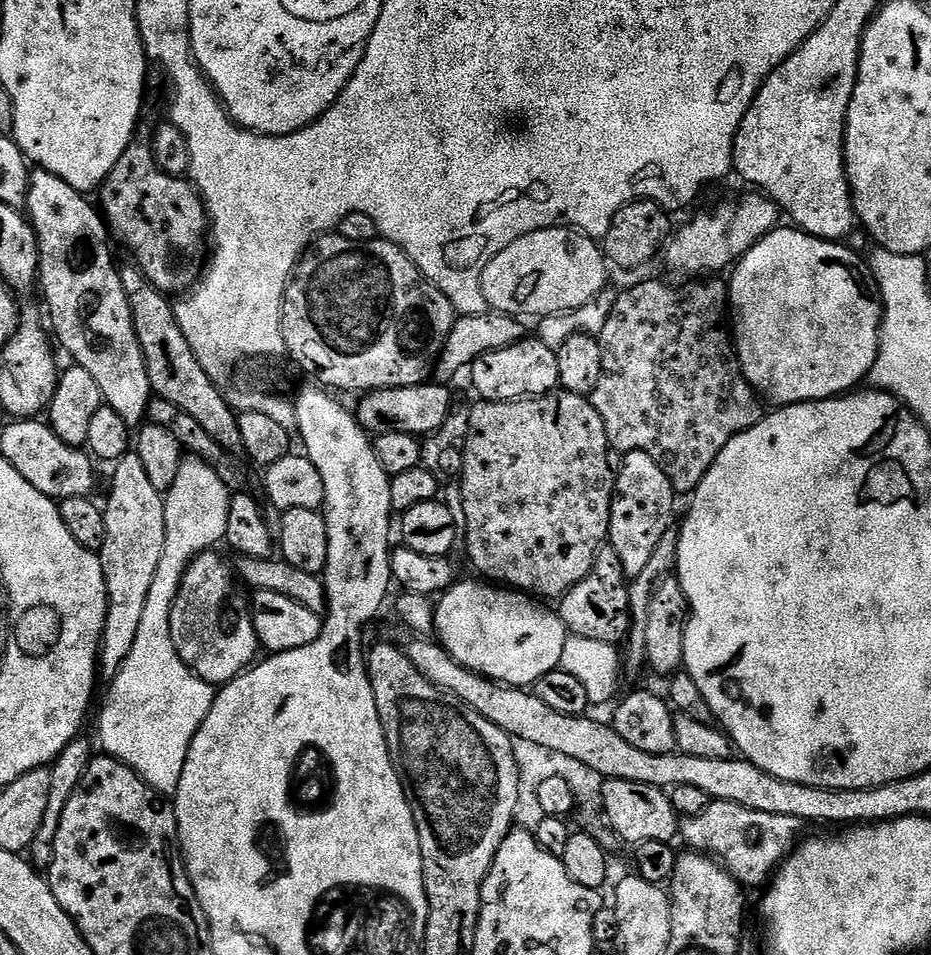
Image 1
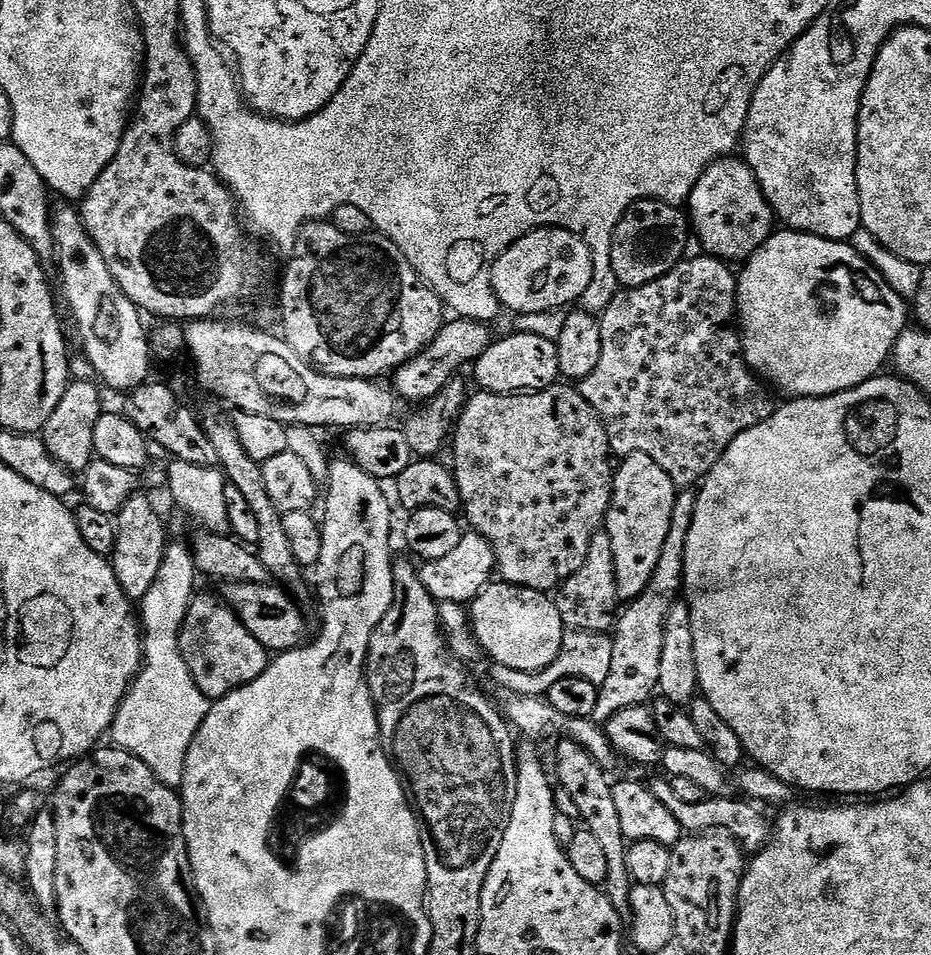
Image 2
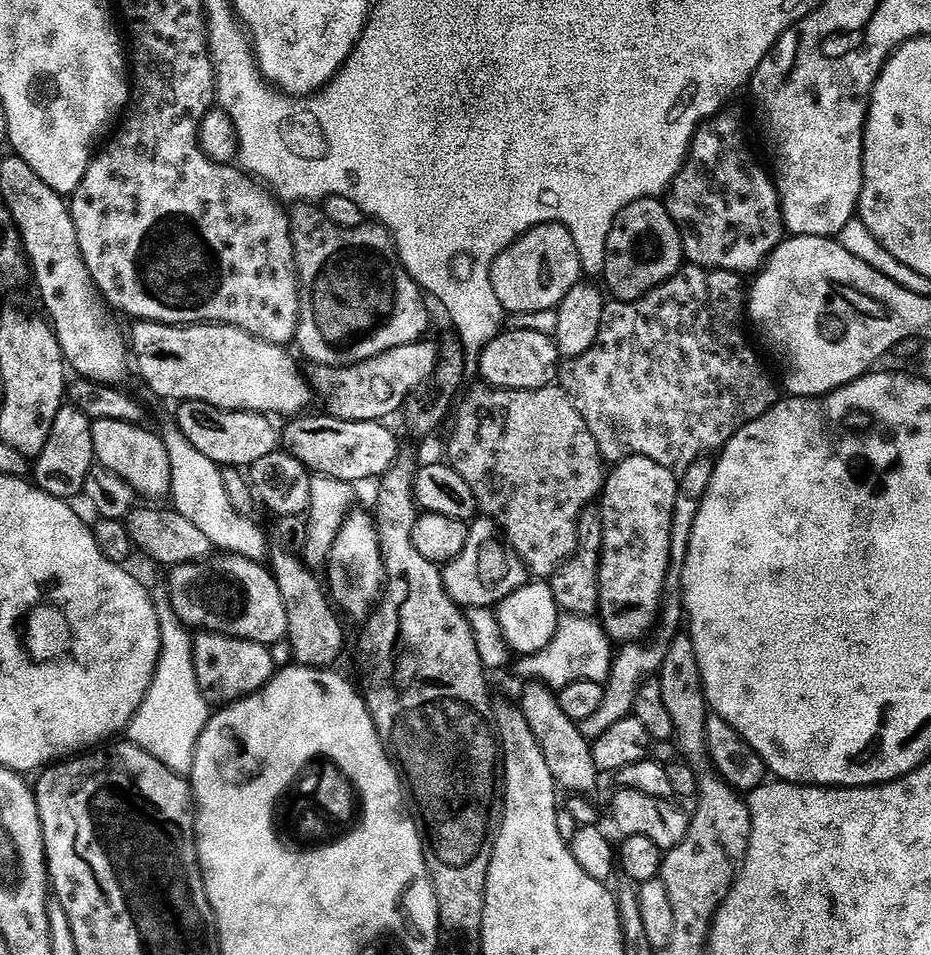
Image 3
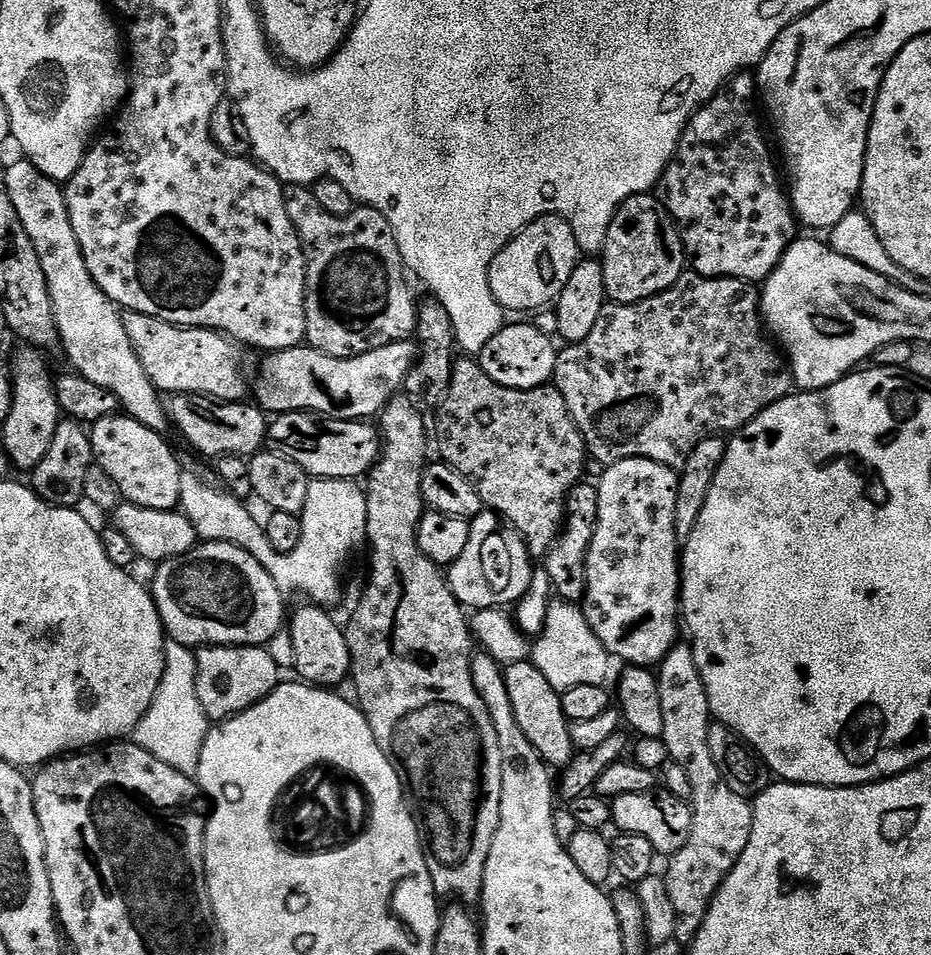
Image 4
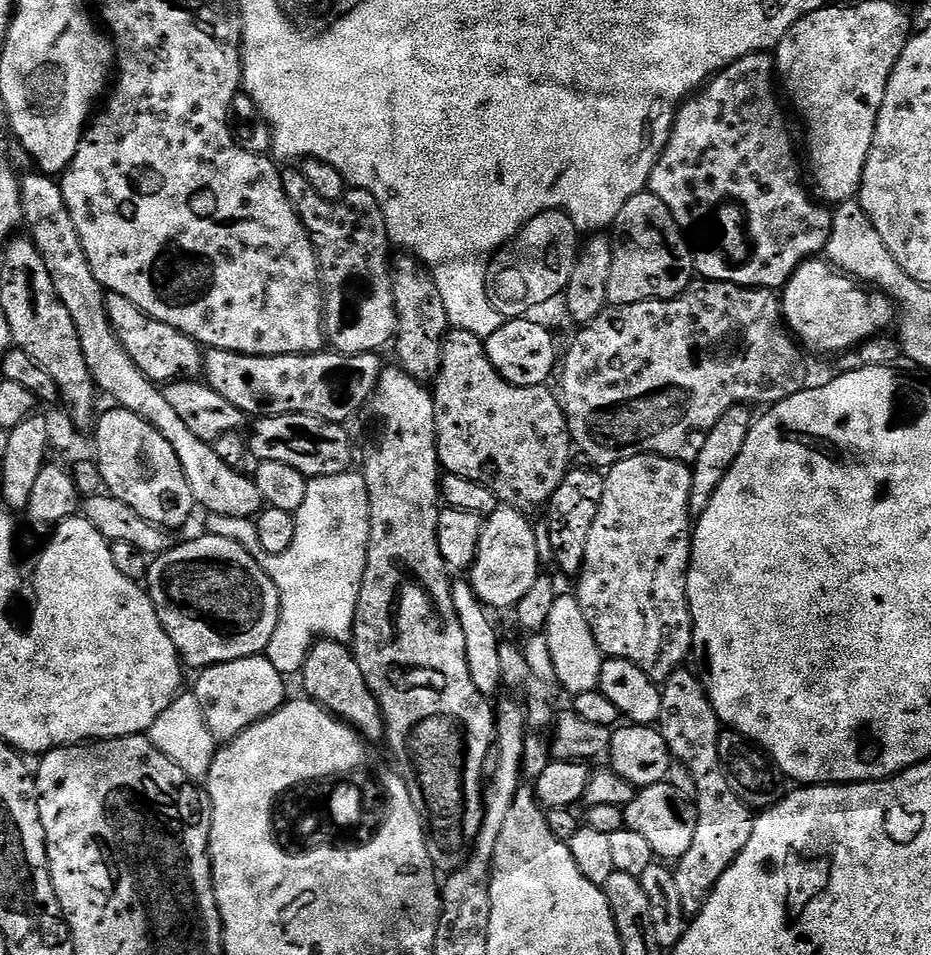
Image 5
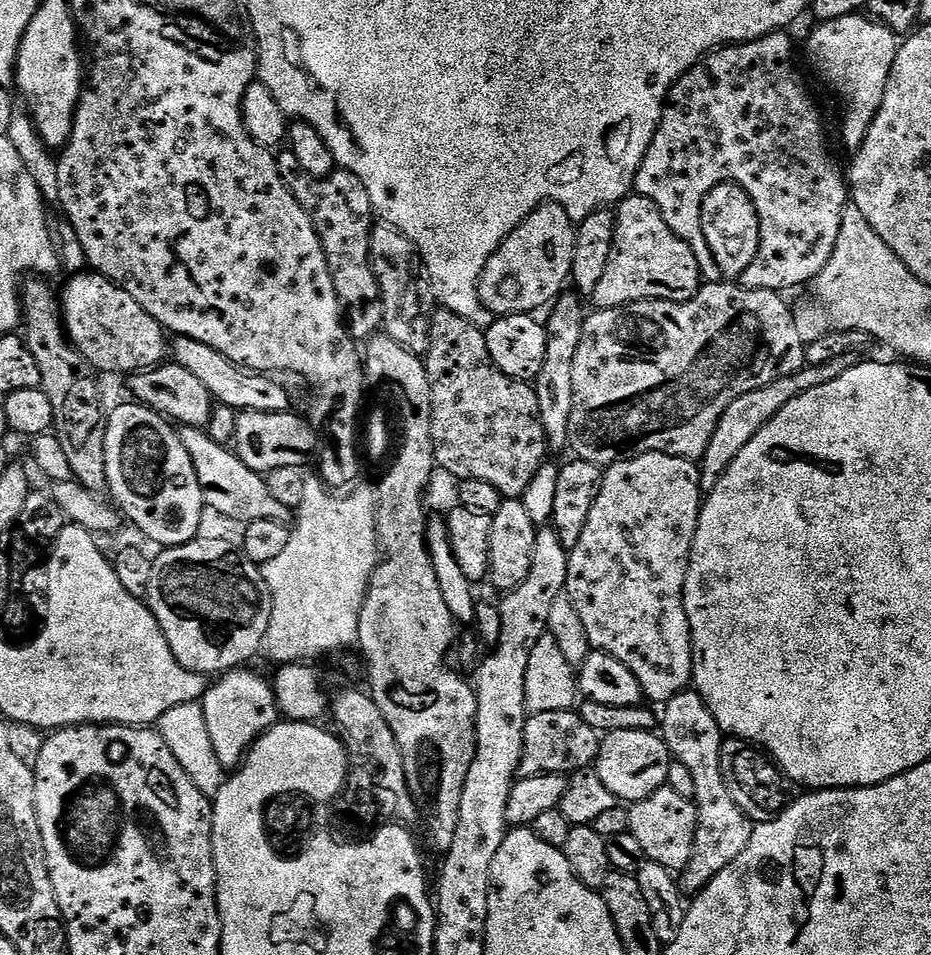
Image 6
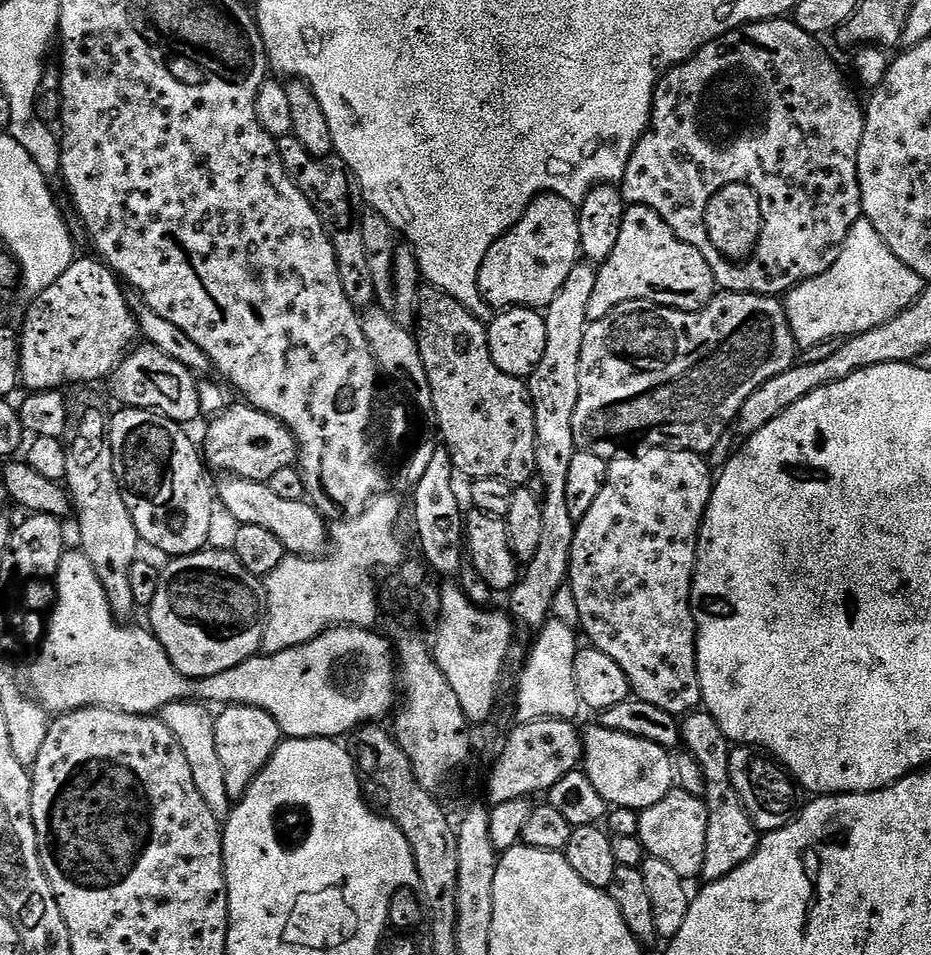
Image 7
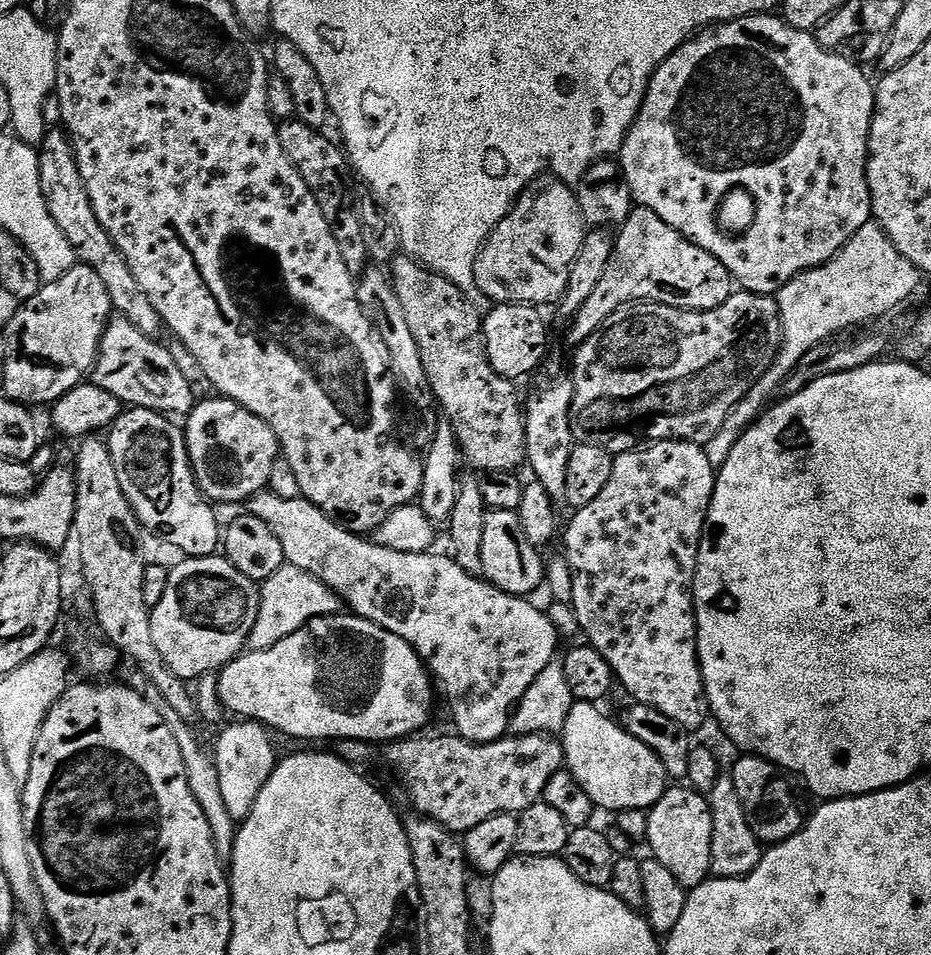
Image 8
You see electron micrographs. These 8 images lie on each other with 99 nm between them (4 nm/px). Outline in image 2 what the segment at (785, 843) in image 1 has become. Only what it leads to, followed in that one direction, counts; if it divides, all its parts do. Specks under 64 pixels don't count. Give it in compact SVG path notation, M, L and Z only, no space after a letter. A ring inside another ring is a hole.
M663 779L651 781L650 787L654 798L658 798L658 802L662 802L662 806L666 806L666 810L670 810L670 814L674 814L674 818L678 818L681 829L685 833L726 832L728 835L733 836L745 853L748 854L758 853L768 845L773 825L770 823L770 820L767 820L760 813L763 811L755 803L749 802L744 798L733 798L731 795L709 795L702 802L681 802L674 794L671 779Z

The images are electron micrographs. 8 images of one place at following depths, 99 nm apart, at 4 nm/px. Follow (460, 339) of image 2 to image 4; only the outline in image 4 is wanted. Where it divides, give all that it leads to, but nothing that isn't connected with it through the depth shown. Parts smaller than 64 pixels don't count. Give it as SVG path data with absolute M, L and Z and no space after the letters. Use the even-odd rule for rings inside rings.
M406 339L354 358L334 358L330 354L322 354L322 350L317 348L301 346L281 352L269 352L263 359L260 364L260 385L257 388L255 385L254 400L265 413L315 412L317 416L329 416L335 420L364 422L369 418L379 417L385 406L401 395L406 378L416 365L418 348L411 339Z

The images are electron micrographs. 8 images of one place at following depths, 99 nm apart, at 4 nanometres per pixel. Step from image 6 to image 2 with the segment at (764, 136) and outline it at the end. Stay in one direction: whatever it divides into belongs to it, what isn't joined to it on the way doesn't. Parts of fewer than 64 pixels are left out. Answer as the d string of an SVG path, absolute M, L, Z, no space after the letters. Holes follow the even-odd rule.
M725 158L714 161L711 166L698 178L694 190L690 194L686 205L686 215L690 221L691 231L700 239L705 253L718 260L733 262L732 260L747 261L756 251L767 242L774 231L774 213L768 205L768 200L758 186L758 178L750 170L750 166L740 158Z

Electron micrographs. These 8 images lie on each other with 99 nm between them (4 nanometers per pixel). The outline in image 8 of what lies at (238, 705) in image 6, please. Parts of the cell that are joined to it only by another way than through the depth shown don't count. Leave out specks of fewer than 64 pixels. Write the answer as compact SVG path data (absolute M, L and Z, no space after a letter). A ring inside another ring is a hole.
M232 722L229 728L220 732L214 747L214 759L218 770L218 782L222 786L222 798L226 802L226 810L237 822L242 822L252 812L262 786L276 769L278 755L272 749L269 729L255 722Z

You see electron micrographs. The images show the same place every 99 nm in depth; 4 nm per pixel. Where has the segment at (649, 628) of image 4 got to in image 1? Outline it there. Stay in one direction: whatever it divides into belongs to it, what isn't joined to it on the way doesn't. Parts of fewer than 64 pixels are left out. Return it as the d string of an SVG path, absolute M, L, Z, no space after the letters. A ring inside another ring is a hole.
M626 452L621 460L624 461L618 464L618 471L615 473L616 489L612 495L607 543L615 548L618 558L622 558L622 570L626 570L626 574L631 578L642 574L642 569L650 563L650 558L654 555L654 546L658 546L658 542L662 542L662 534L673 527L672 515L676 512L678 493L660 463L650 454Z

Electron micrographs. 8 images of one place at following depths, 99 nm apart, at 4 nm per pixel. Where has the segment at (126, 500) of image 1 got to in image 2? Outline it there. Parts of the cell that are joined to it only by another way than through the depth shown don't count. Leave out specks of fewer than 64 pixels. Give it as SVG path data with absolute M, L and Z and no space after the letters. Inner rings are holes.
M140 494L133 495L131 499L127 500L115 514L114 519L116 521L116 545L112 551L110 563L122 590L128 595L128 599L139 602L143 600L146 590L150 590L150 586L154 586L154 578L158 578L158 569L161 568L164 561L164 549L168 547L170 540L169 537L164 537L164 524L160 521L155 506Z

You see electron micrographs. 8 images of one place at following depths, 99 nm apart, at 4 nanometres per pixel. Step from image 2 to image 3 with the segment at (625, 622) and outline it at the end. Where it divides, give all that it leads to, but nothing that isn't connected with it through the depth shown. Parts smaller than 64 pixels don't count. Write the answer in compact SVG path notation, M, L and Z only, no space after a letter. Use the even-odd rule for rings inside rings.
M698 459L685 472L681 473L677 481L679 488L678 496L675 499L674 514L672 515L670 538L671 565L668 567L668 577L664 582L664 595L658 611L658 619L647 638L641 639L639 642L621 643L618 651L613 655L612 669L602 694L602 706L598 706L598 711L592 717L586 718L586 722L579 725L582 735L589 741L594 741L602 734L606 734L606 730L610 730L610 726L614 726L617 722L622 722L622 718L633 715L632 707L638 698L640 685L651 681L659 673L662 662L666 662L666 650L670 650L670 642L674 642L674 638L681 631L680 620L682 624L686 616L680 587L681 566L688 557L690 534L693 532L697 512L704 500L706 490L709 489L714 468L715 465L711 459Z

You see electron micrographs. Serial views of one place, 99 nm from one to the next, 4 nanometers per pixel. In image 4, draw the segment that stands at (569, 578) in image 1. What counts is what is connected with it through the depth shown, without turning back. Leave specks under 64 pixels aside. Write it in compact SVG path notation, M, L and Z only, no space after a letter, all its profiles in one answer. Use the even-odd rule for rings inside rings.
M460 358L456 361L448 397L440 405L438 415L440 415L440 452L444 455L441 456L443 463L461 472L475 486L482 498L485 509L495 512L497 516L507 521L511 527L515 528L524 537L529 553L533 557L547 557L548 553L555 547L556 539L564 527L564 518L568 511L568 495L575 490L577 484L585 479L584 460L589 459L588 447L584 444L584 435L578 430L578 426L566 406L566 398L562 398L562 394L555 386L531 388L521 392L506 386L498 386L498 382L494 382L494 378L490 378L490 374L486 374L486 370L482 370L482 366L475 359Z

